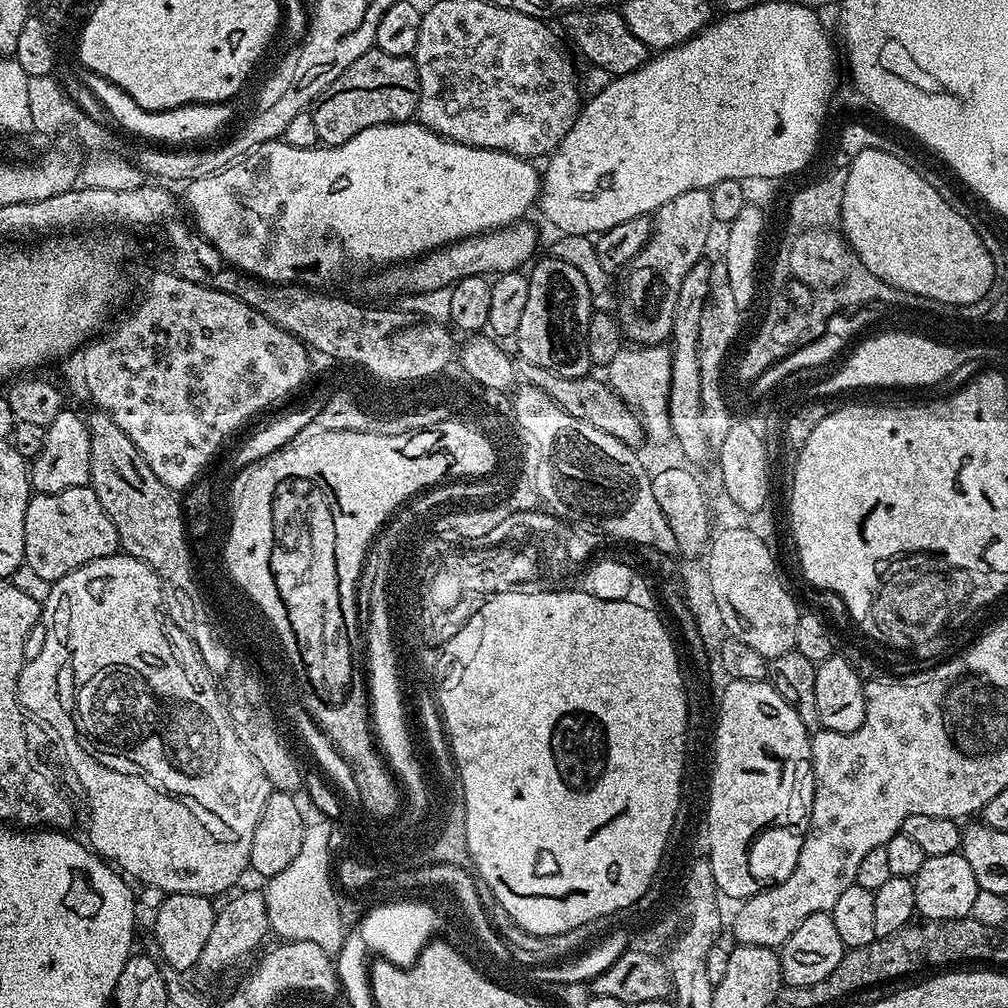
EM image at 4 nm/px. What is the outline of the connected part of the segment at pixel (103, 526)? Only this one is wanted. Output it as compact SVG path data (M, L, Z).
M92 487L71 488L61 492L36 492L26 506L26 546L24 563L41 578L61 580L86 562L115 556L120 539L114 522L106 514Z

